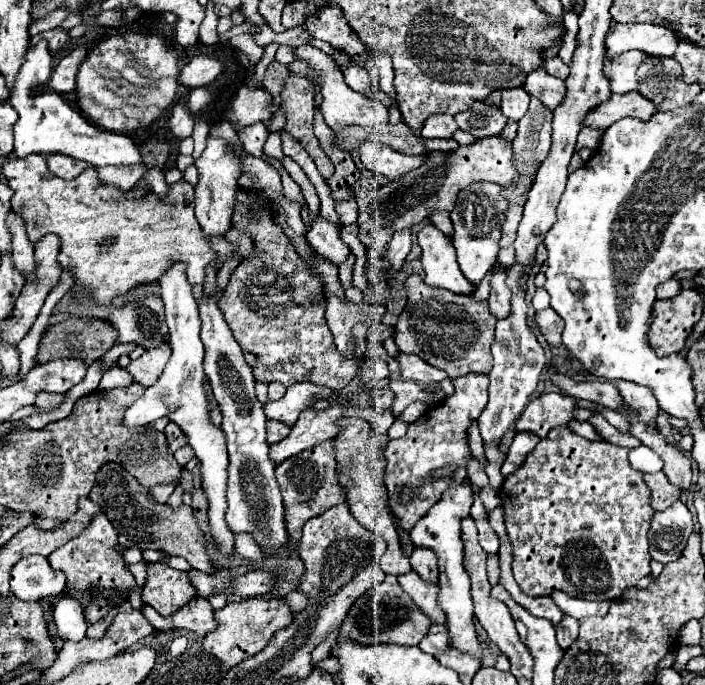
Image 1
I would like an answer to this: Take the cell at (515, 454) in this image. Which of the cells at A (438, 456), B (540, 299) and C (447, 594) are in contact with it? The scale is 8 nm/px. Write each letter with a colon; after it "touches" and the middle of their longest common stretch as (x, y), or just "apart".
A: apart
B: apart
C: apart

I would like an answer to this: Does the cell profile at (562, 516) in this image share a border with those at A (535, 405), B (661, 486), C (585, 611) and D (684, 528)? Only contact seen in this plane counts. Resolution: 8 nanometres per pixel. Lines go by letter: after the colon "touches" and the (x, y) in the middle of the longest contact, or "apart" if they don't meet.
A: touches (553, 427)
B: touches (649, 493)
C: touches (579, 598)
D: touches (647, 536)

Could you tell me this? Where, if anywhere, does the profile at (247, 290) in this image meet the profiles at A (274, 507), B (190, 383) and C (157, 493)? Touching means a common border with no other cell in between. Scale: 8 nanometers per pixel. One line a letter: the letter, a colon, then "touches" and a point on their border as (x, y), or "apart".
A: touches (229, 327)
B: apart
C: apart

